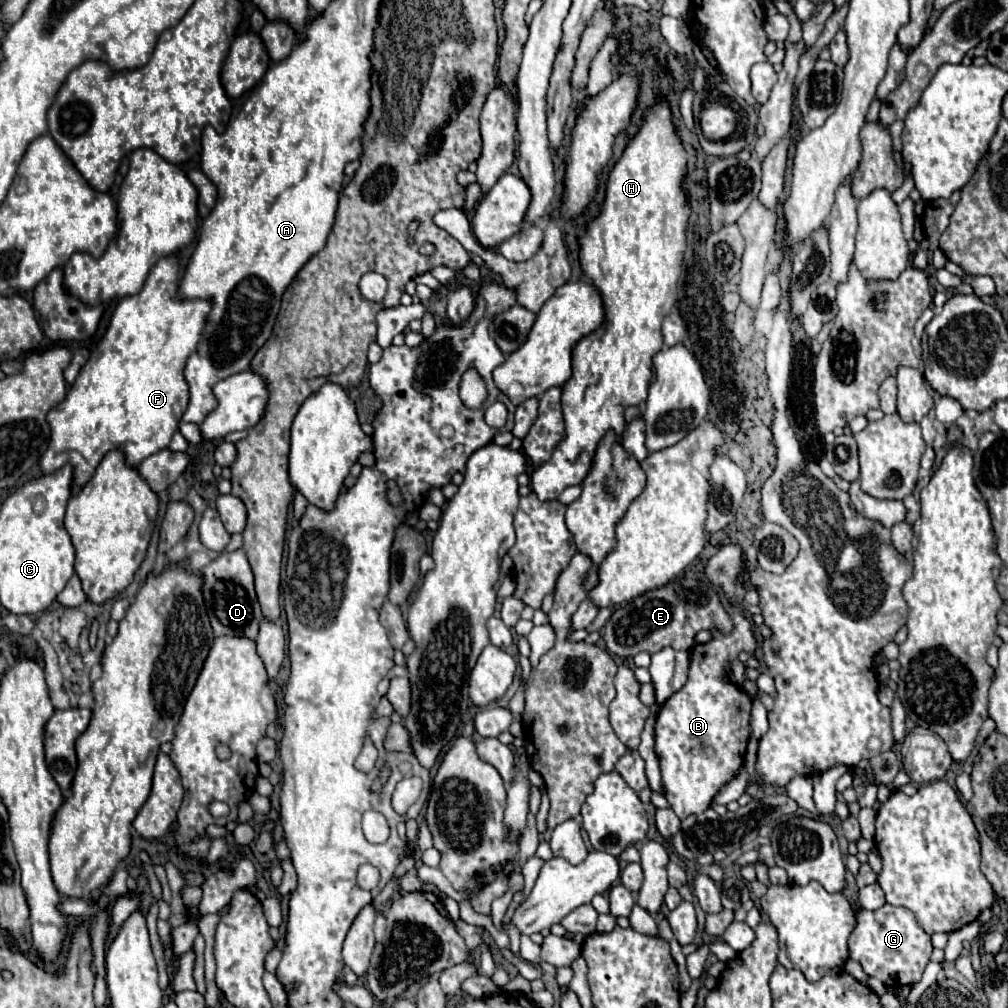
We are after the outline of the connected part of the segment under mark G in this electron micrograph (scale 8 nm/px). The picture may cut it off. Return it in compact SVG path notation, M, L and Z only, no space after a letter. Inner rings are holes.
M884 904L878 910L860 910L858 924L848 938L850 958L858 960L868 976L882 980L886 986L900 988L902 984L916 984L922 978L926 964L930 962L930 936L916 924L916 918L908 908Z

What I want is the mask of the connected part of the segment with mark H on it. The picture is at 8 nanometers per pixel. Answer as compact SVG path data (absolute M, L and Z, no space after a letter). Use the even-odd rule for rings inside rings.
M658 102L646 116L644 128L630 140L622 158L616 162L608 176L606 200L600 216L588 226L586 234L580 238L580 266L590 280L598 286L604 308L606 322L590 336L582 338L574 348L574 374L562 388L562 412L564 412L564 438L556 446L552 458L534 470L532 490L544 500L556 500L564 488L582 484L600 440L608 434L616 434L616 442L622 442L626 428L624 410L628 406L640 406L648 398L648 384L652 382L652 356L662 348L662 320L675 306L677 284L684 270L684 250L686 250L686 226L690 208L686 206L686 194L682 190L682 178L686 174L686 152L680 138L674 132L670 120L670 108L666 102Z

